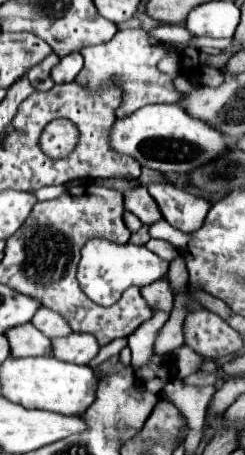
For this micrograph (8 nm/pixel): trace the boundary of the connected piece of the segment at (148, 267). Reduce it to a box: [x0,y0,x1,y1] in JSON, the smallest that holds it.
[78,239,168,305]

